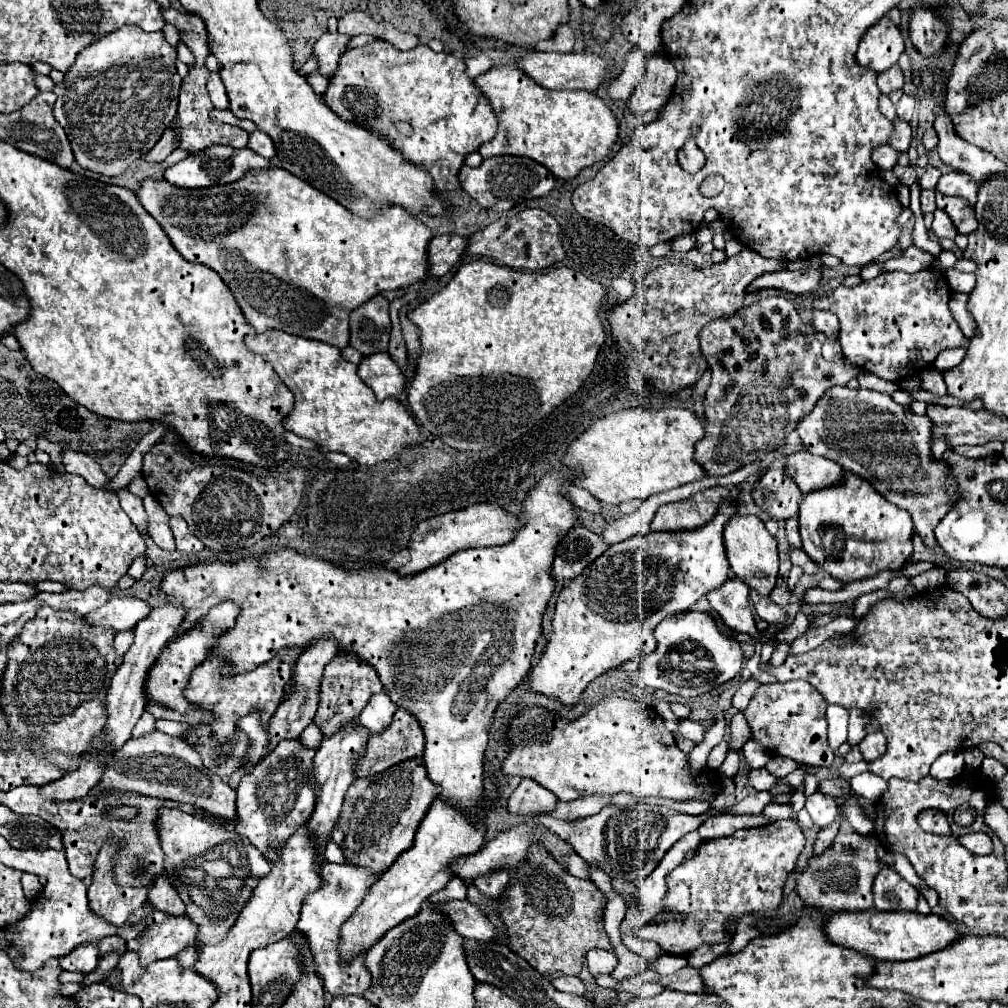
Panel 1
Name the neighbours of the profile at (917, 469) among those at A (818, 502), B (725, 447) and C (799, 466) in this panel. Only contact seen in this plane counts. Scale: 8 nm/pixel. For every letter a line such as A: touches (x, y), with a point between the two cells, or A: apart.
A: touches (883, 496)
B: touches (817, 401)
C: touches (826, 458)

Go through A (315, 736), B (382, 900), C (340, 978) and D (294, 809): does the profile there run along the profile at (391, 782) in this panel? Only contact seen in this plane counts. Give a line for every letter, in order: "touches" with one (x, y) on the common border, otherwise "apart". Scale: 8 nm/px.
A: apart
B: touches (414, 836)
C: touches (364, 867)
D: apart

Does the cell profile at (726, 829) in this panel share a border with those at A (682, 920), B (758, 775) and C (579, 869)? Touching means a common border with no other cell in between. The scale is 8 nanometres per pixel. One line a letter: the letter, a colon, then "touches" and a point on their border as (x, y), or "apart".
A: touches (736, 831)
B: apart
C: apart

